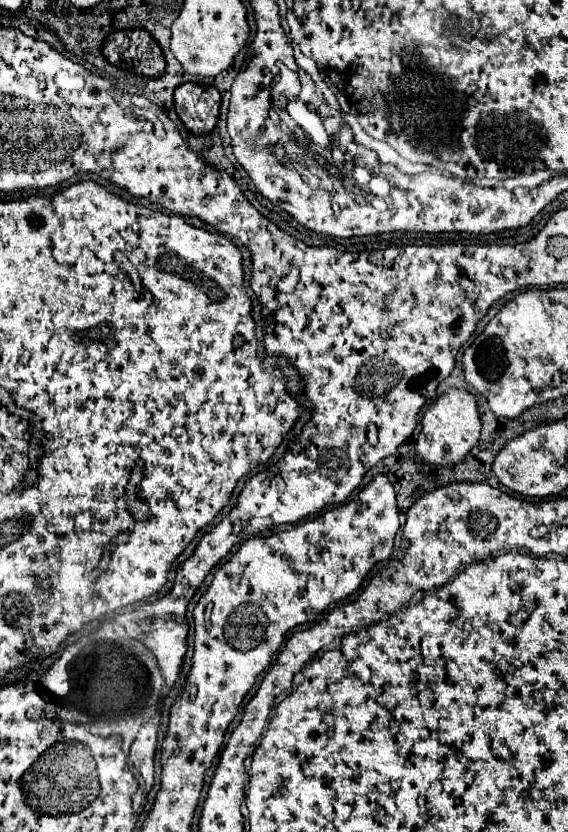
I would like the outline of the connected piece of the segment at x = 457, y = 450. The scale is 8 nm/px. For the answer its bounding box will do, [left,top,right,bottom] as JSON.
[416,389,482,465]

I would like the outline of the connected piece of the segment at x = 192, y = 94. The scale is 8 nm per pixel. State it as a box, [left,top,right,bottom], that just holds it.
[174,83,220,135]

